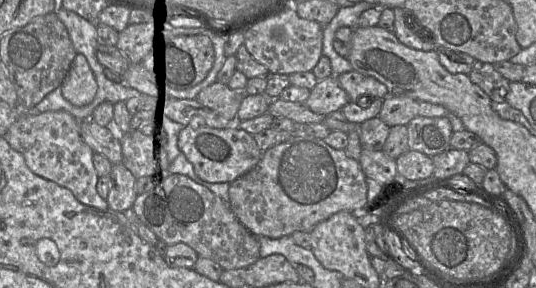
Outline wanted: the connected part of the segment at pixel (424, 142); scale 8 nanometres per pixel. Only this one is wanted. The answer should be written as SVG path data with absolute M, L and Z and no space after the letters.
M417 116L408 124L409 149L433 157L450 148L453 129L446 117Z

